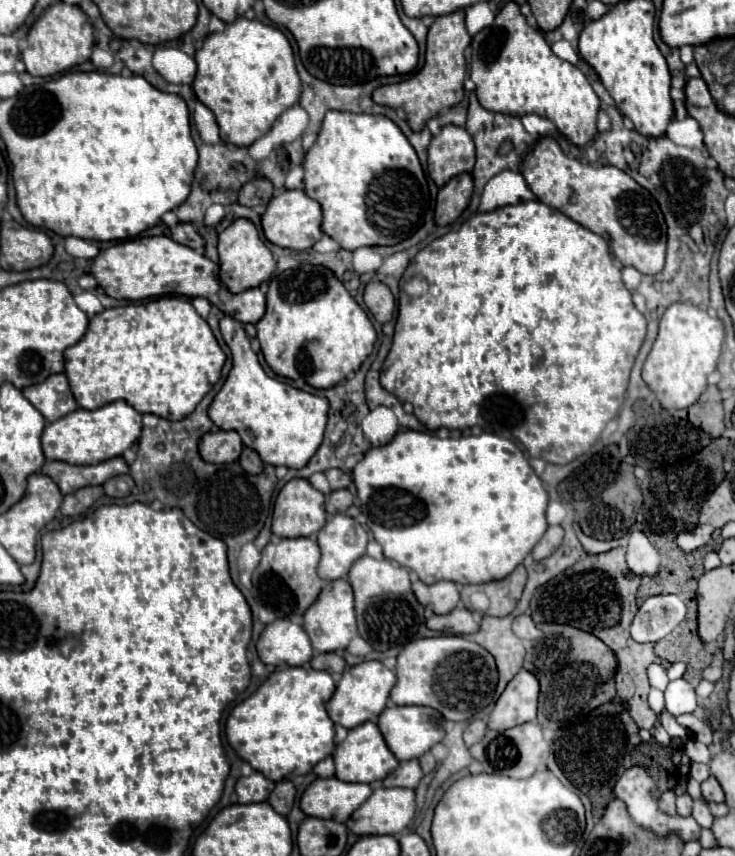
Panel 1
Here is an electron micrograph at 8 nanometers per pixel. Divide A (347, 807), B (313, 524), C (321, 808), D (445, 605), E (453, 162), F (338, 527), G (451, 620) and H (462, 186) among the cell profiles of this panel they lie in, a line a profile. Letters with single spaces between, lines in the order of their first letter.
A C
B
D
E
F
G
H

